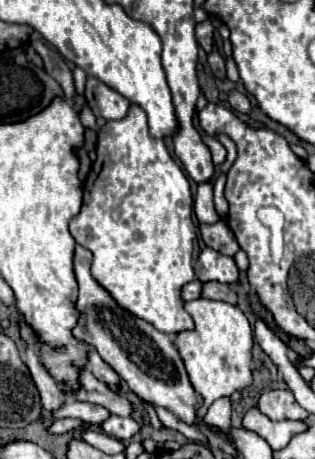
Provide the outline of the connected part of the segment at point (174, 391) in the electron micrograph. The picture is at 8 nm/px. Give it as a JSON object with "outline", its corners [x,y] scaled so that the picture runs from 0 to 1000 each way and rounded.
{"outline":[[[241,534],[235,547],[235,599],[254,625],[248,651],[235,660],[241,678],[254,682],[254,699],[229,717],[229,730],[298,756],[317,778],[394,826],[394,834],[425,852],[444,869],[514,882],[540,891],[571,917],[616,926],[622,922],[622,882],[629,882],[629,861],[610,847],[584,791],[552,756],[552,739],[540,730],[521,730],[514,721],[495,721],[483,704],[457,704],[457,695],[432,695],[432,686],[406,686],[394,669],[292,608],[292,551],[254,534]]]}

